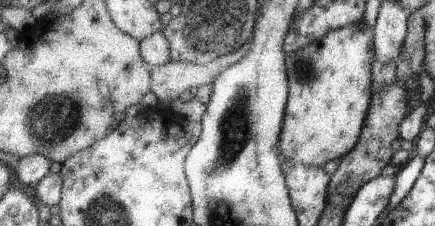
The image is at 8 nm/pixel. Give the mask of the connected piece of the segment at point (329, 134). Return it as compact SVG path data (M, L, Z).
M365 21L341 30L332 30L299 52L288 54L289 98L284 127L278 147L283 159L303 162L305 166L324 168L327 162L347 156L359 142L369 109L372 107L373 66L375 63L374 29Z

